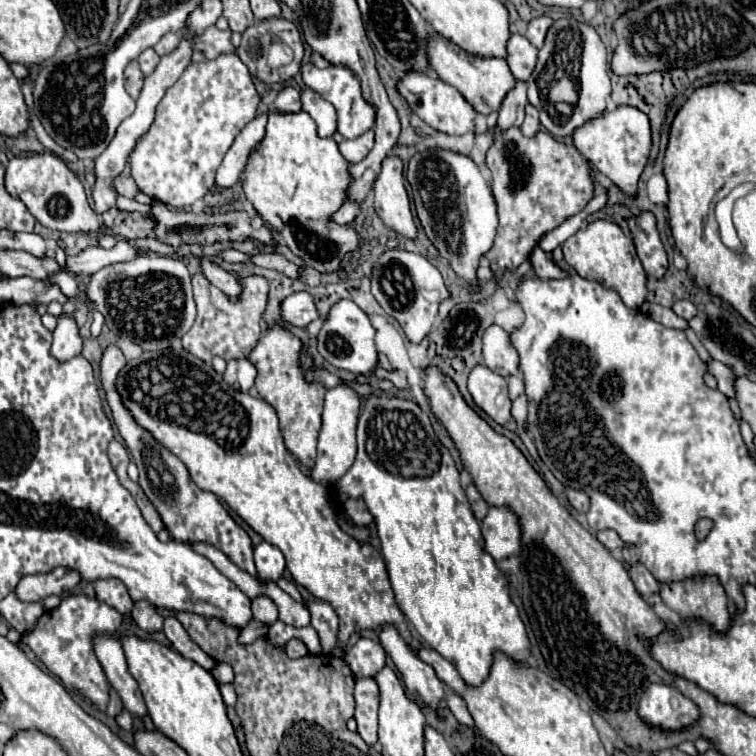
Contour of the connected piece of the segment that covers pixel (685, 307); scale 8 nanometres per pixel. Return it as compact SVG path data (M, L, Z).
M679 300L679 302L675 302L673 312L675 312L677 316L685 318L685 320L691 320L693 316L697 316L697 306L695 306L693 302L689 302L689 300Z

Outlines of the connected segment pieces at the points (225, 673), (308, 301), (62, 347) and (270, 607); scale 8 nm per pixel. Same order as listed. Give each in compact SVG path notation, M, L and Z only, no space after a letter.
M219 664L215 670L213 670L213 676L217 682L233 682L233 668L229 664Z
M295 292L281 302L281 318L291 326L307 326L311 320L319 318L313 298L307 292Z
M59 316L57 328L53 330L51 356L59 362L67 362L81 354L81 346L83 346L83 340L79 336L79 328L73 316Z
M259 596L253 600L253 618L263 624L273 624L277 620L277 606L267 596Z

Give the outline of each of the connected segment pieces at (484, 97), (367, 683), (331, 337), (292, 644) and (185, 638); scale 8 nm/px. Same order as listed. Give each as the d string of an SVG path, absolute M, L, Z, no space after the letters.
M433 32L429 34L427 54L429 54L429 68L439 76L439 80L457 88L461 96L481 114L497 112L505 94L515 86L515 78L503 58L477 58L475 54L461 50L461 46L449 42L439 34Z
M373 678L355 682L355 720L359 736L373 746L377 742L377 708L379 708L379 686Z
M339 300L331 306L319 330L317 350L335 368L343 368L353 374L369 374L377 366L377 348L373 336L375 336L375 328L371 326L369 316L353 300Z
M289 640L285 652L287 652L289 658L303 658L303 656L309 654L309 650L305 648L305 644L301 640Z
M167 616L167 618L165 618L163 632L165 632L165 636L169 638L169 642L175 646L175 650L177 650L179 654L183 654L185 658L197 662L199 666L203 666L203 668L207 668L207 670L213 668L215 660L213 660L211 656L207 656L207 654L189 638L187 630L183 628L183 624L181 624L175 616Z

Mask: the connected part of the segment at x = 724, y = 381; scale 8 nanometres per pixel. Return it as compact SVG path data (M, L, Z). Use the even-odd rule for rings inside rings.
M709 360L709 362L707 362L707 372L711 372L711 374L715 376L715 380L717 380L717 384L719 384L719 390L721 390L725 396L729 396L729 398L735 396L735 390L733 390L733 380L735 380L735 376L731 374L731 370L729 370L725 364L721 364L721 362L717 362L717 360Z

